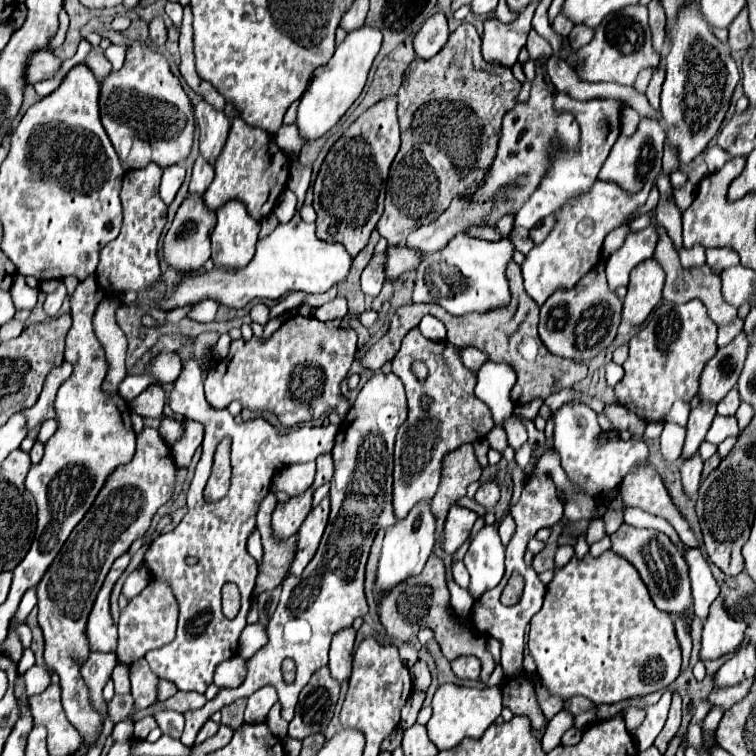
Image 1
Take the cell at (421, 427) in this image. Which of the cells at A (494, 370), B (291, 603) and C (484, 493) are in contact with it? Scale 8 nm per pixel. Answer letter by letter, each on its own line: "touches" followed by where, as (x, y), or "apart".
A: touches (483, 401)
B: touches (394, 441)
C: apart

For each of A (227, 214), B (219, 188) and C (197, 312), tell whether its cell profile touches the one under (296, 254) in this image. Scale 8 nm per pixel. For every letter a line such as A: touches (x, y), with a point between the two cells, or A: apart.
A: touches (240, 267)
B: touches (288, 173)
C: touches (207, 298)

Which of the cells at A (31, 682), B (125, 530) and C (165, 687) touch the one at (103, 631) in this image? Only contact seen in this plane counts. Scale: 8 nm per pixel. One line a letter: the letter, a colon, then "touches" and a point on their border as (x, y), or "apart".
A: apart
B: touches (95, 600)
C: apart

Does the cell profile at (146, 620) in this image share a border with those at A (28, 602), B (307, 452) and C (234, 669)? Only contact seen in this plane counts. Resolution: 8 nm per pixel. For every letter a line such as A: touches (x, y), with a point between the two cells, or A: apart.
A: apart
B: touches (177, 620)
C: apart

